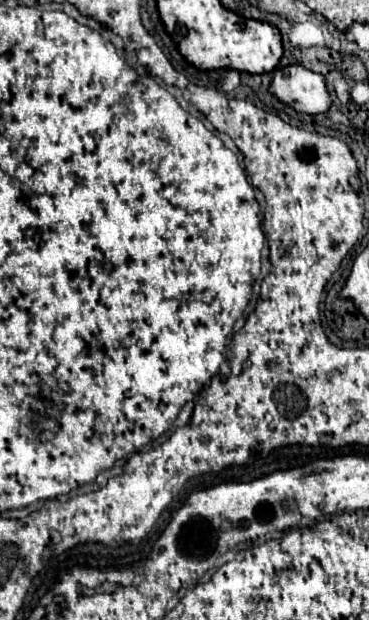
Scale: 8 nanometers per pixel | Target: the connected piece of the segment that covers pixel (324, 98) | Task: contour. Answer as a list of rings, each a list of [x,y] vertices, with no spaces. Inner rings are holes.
[[[289,65],[277,69],[271,93],[295,111],[317,115],[331,107],[331,95],[327,91],[325,75],[305,69],[303,65]]]

